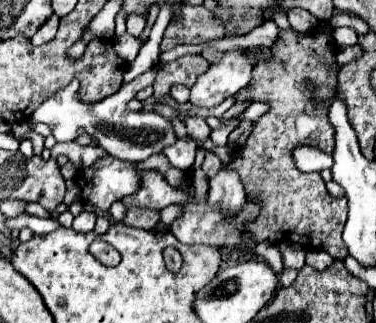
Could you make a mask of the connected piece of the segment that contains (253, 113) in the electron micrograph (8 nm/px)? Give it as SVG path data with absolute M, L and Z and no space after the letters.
M255 102L253 106L247 108L245 120L257 120L257 118L261 118L267 110L269 110L269 104L267 104L267 102Z

